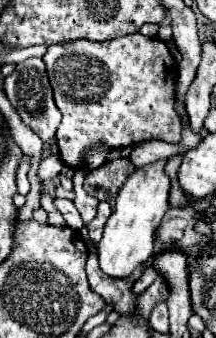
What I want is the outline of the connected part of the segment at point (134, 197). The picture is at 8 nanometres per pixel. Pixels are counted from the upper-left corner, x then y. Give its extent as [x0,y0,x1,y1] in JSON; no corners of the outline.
[97,159,169,279]

